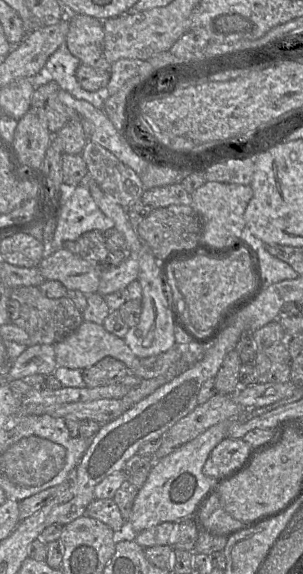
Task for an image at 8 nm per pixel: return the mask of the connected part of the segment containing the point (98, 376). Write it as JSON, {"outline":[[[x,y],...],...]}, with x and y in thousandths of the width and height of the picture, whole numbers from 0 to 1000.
{"outline":[[[360,620],[271,645],[274,662],[294,676],[386,667],[422,652],[429,648],[406,631]]]}

